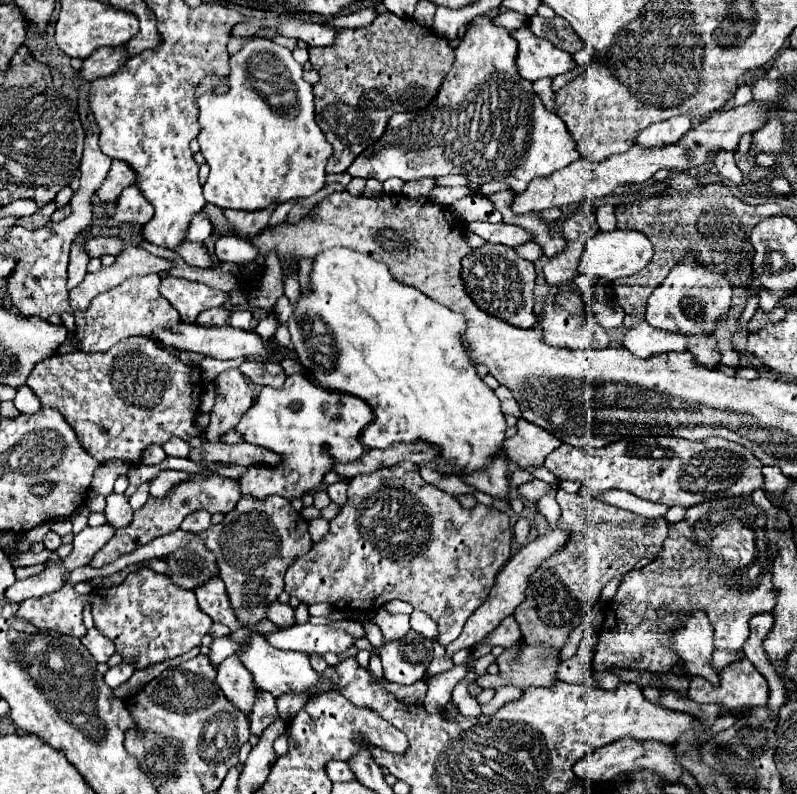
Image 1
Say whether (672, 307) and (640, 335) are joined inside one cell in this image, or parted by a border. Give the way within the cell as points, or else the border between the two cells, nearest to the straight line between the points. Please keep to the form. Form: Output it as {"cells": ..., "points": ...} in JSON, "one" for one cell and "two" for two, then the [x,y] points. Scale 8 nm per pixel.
{"cells":"two","points":[[646,322],[647,324],[654,326],[655,328],[660,328],[666,331],[677,331],[682,333],[701,333],[714,330]]}

